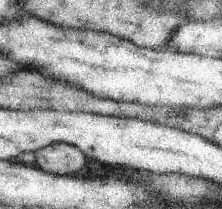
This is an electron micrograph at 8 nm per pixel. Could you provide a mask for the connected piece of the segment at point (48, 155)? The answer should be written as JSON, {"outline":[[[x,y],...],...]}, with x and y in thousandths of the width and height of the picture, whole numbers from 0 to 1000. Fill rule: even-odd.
{"outline":[[[243,679],[153,727],[162,785],[203,823],[257,842],[333,842],[387,818],[392,751],[347,703],[288,679]]]}

